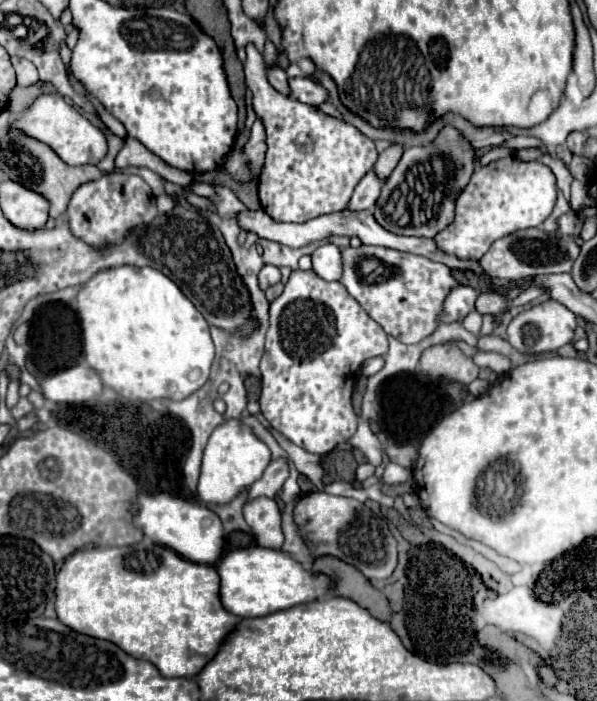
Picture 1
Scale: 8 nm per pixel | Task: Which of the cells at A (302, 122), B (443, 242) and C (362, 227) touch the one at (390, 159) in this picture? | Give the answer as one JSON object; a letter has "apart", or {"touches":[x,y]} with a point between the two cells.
{"A":{"touches":[376,160]},"B":"apart","C":"apart"}

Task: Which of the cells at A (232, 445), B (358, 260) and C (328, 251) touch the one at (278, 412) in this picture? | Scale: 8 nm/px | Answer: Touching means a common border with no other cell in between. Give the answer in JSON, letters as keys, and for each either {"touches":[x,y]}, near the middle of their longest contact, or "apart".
{"A":"apart","B":{"touches":[362,308]},"C":{"touches":[322,278]}}

